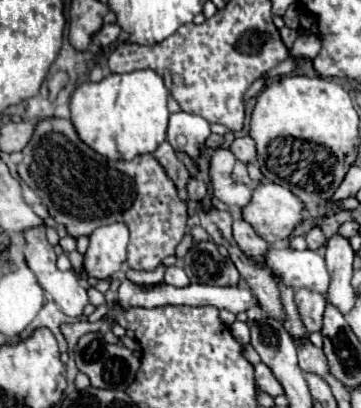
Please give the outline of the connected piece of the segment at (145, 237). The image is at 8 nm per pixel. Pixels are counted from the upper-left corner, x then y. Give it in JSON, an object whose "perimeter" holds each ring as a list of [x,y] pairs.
{"perimeter":[[[49,117],[41,119],[33,131],[33,137],[23,149],[23,159],[17,165],[19,177],[41,197],[49,209],[49,217],[61,223],[71,237],[91,235],[101,225],[125,223],[129,227],[130,241],[127,247],[127,263],[131,269],[152,271],[167,256],[174,255],[179,241],[187,229],[187,203],[181,199],[175,183],[167,177],[165,169],[151,153],[137,155],[131,161],[109,161],[103,155],[87,147],[75,133],[69,119]]]}

